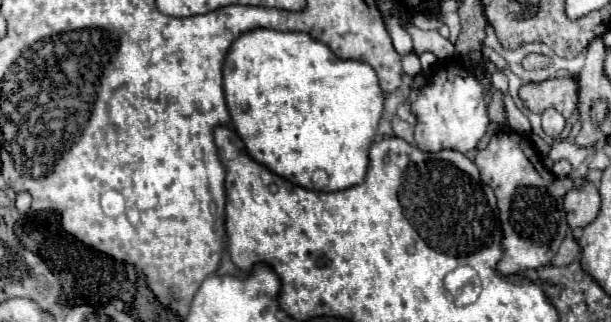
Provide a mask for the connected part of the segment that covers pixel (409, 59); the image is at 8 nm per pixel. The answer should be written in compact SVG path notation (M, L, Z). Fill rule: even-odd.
M406 54L406 56L402 56L402 68L404 68L404 72L406 72L408 76L416 76L416 74L422 72L420 60L418 60L416 54Z

